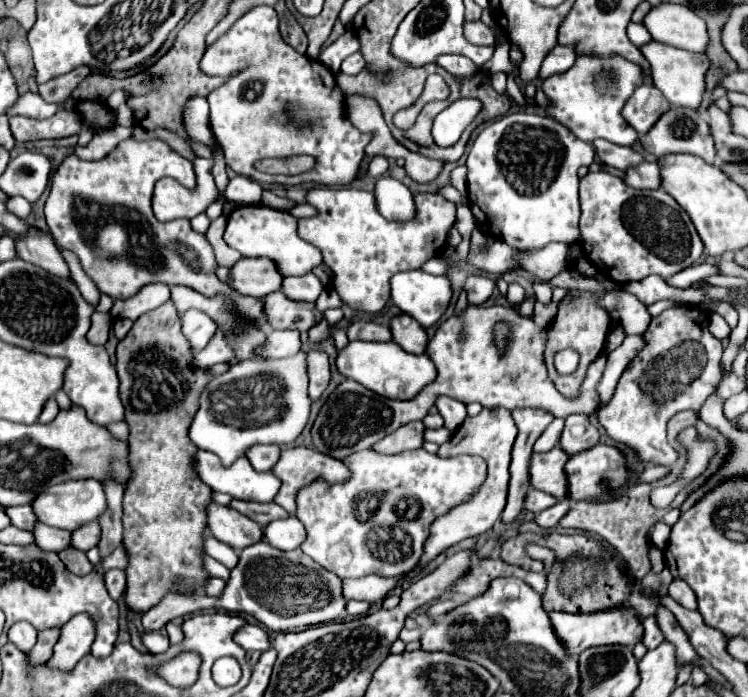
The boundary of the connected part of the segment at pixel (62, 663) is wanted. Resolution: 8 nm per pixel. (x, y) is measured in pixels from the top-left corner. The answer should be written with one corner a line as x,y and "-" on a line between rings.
77,614
73,616
63,628
61,638
55,644
55,652
49,660
51,666
71,670
83,654
89,652
91,644
95,640
95,622
89,614

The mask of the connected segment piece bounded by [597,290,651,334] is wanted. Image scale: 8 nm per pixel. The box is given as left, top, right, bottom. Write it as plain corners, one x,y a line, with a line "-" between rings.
621,290
607,292
605,298
599,300
597,304
605,310
619,310
619,320
627,334
645,332
651,322
651,314
649,314
647,306
641,304
637,300
637,296
633,296
631,292
625,292
625,290
623,292

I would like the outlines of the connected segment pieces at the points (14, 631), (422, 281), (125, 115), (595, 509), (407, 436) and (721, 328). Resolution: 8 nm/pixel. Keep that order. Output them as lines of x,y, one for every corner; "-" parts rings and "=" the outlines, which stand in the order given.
21,620
21,622
15,622
11,628
9,628
9,640
17,646
17,648
23,648
23,652
29,652
33,646
35,646
35,640
37,640
37,630
33,624
=
423,270
399,272
391,278
391,300
423,328
433,326
447,310
453,290
447,276
433,276
=
121,104
119,108
115,108
115,122
121,126
133,126
135,124
133,112
131,112
131,108
127,108
127,104
=
663,480
653,484
635,484
623,490
623,494
609,502
575,502
569,500
569,512
559,520
561,528
577,528
585,532
595,532
605,542
609,542
627,562
631,574
641,580
647,572
651,572
651,562
647,560
647,532
661,520
661,516
669,508
655,508
649,500
653,488
663,486
=
421,422
405,424
403,428
395,430
391,436
385,436
385,440
375,444
373,450
381,454
399,454
405,450
417,450
425,442
423,434
425,434
425,426
=
711,314
711,324
709,324
709,330
711,330
711,334
713,334
715,338
719,338
719,340
729,338
729,332
731,332
731,328
727,326
727,322
725,322
719,314

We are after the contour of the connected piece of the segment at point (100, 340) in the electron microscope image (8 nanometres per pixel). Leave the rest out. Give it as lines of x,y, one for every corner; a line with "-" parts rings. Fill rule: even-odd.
93,312
93,324
91,324
91,330
87,334
87,338
91,340
91,344
105,344
107,342
107,336
109,336
109,330
111,330
111,324
113,324
113,318
107,314
107,312

